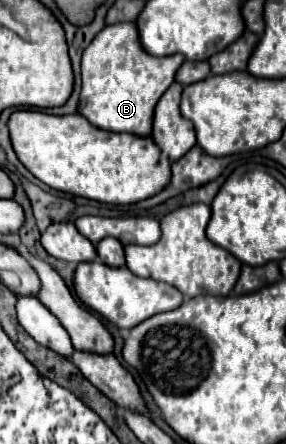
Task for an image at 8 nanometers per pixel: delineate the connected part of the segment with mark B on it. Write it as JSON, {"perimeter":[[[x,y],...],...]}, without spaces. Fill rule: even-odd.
{"perimeter":[[[134,22],[106,26],[82,54],[82,92],[78,114],[102,130],[130,132],[142,138],[150,136],[154,106],[174,82],[174,74],[182,62],[184,58],[178,58],[178,54],[174,54],[174,58],[146,58],[146,54],[138,50]]]}

